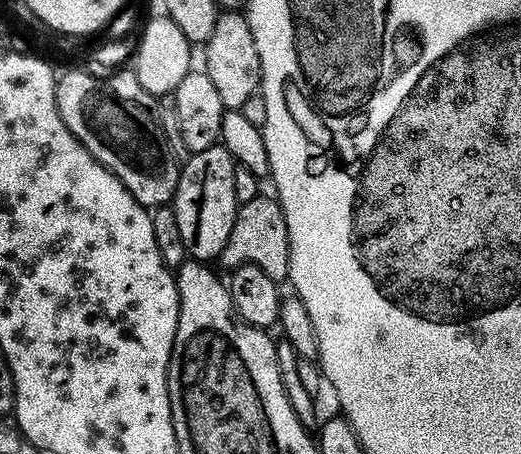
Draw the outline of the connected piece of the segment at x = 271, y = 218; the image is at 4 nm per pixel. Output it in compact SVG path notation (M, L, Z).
M260 195L249 199L249 203L240 205L235 213L229 243L225 243L223 252L219 254L217 261L218 264L223 264L227 271L235 270L243 264L255 264L275 282L283 283L288 280L291 271L289 231L285 223L285 211L274 196Z

